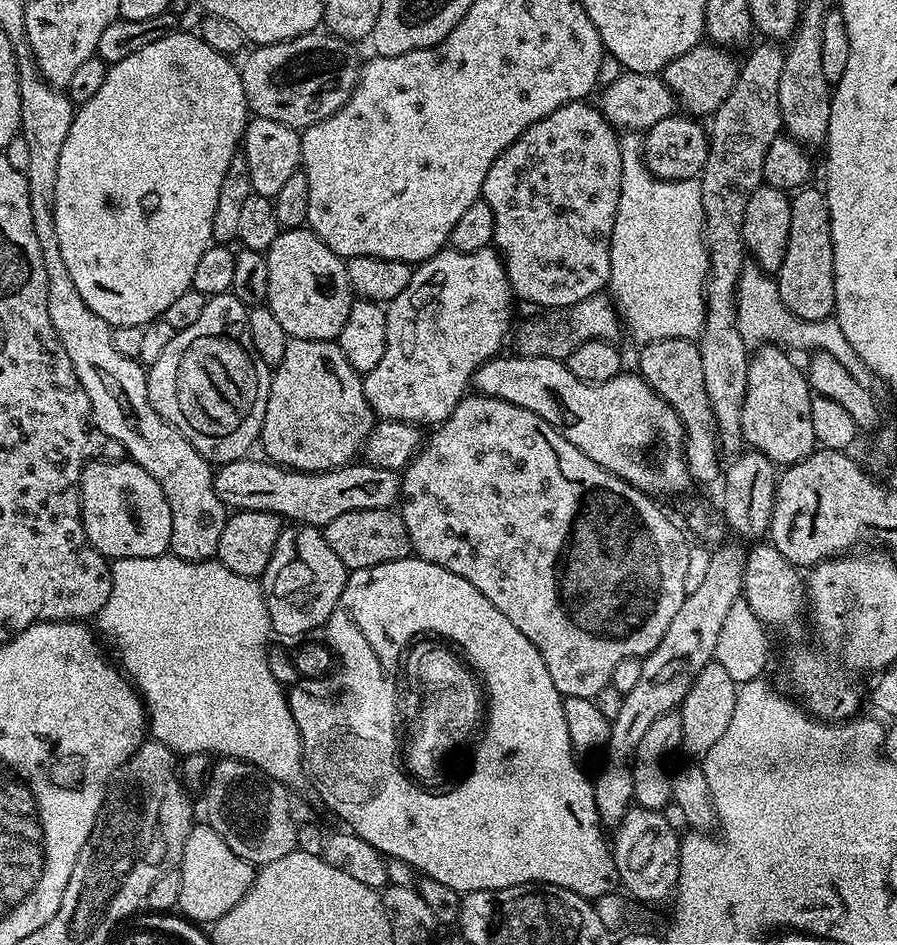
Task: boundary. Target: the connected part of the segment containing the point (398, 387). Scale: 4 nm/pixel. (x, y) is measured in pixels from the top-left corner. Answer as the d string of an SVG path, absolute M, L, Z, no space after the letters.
M491 247L477 252L441 250L423 264L415 265L410 286L386 308L386 354L363 377L364 394L373 413L380 420L401 420L417 426L443 424L469 391L473 374L503 349L500 347L504 335L508 327L509 332L513 327L512 300L512 283L508 281L503 259Z

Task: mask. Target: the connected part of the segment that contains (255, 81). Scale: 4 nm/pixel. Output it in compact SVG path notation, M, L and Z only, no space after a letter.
M324 30L307 32L305 36L286 42L253 47L253 52L245 58L240 68L242 90L246 94L249 109L257 116L282 122L297 130L309 128L311 124L330 118L351 98L352 91L356 89L356 83L360 80L362 59L360 60L359 54L356 53L356 48L355 43L339 40Z

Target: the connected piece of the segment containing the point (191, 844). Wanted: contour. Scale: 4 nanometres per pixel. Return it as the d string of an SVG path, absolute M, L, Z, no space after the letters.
M203 822L193 823L182 850L178 870L182 874L179 911L200 926L211 925L222 918L222 914L234 910L234 906L238 906L238 902L242 902L242 898L250 890L254 875L253 865L234 854L234 850L230 850L230 846L222 842L222 834Z

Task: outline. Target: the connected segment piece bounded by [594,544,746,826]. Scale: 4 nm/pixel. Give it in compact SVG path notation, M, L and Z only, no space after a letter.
M724 544L717 552L713 551L709 555L706 574L703 575L702 582L699 583L696 590L685 596L682 606L678 606L678 614L674 614L670 626L666 629L666 634L662 634L662 642L658 642L658 646L654 646L654 650L649 656L643 657L642 674L638 678L638 682L635 683L634 690L623 693L622 708L618 716L610 722L612 732L608 736L606 745L608 761L605 762L604 769L597 776L594 776L594 802L598 806L601 825L615 826L620 823L621 818L633 803L634 778L630 765L632 756L636 753L638 742L642 742L642 737L646 735L646 729L654 722L654 718L662 718L662 714L679 709L694 682L694 678L698 678L698 674L705 666L713 663L715 643L718 642L718 634L726 614L728 614L731 604L739 599L744 591L745 555L745 549L743 547L740 549L736 544Z

